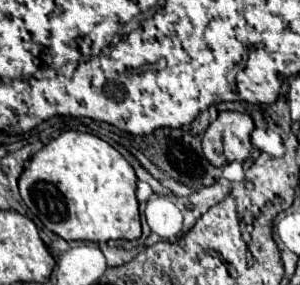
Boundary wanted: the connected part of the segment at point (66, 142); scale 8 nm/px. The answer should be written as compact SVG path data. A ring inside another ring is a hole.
M65 131L39 153L19 177L19 191L31 213L65 241L115 241L139 239L139 203L135 197L137 175L127 159L103 139Z

